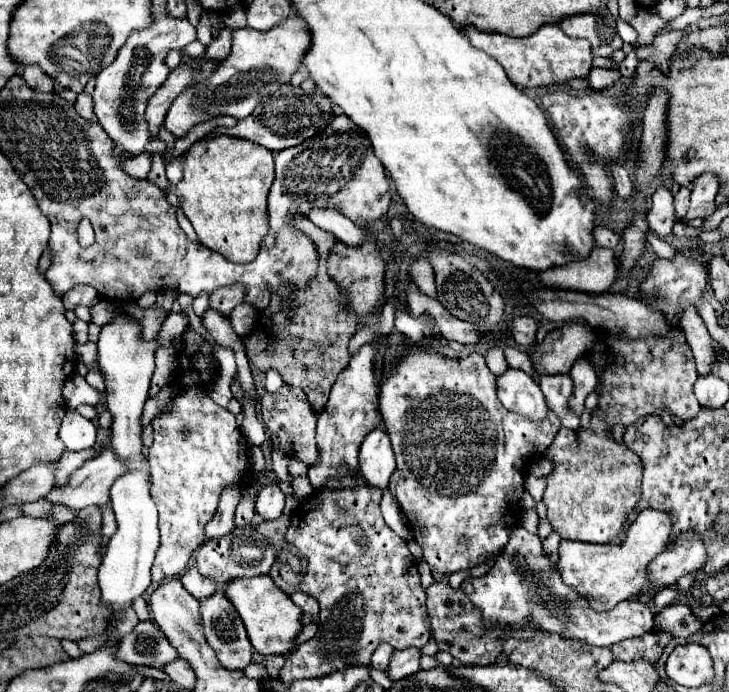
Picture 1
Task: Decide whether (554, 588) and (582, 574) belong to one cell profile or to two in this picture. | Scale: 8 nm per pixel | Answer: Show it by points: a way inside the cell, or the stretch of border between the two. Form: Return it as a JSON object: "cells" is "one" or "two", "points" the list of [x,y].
{"cells":"two","points":[[557,564],[562,580],[569,587],[575,588],[580,593],[580,596],[586,598],[596,612],[607,612],[626,600],[640,598]]}

